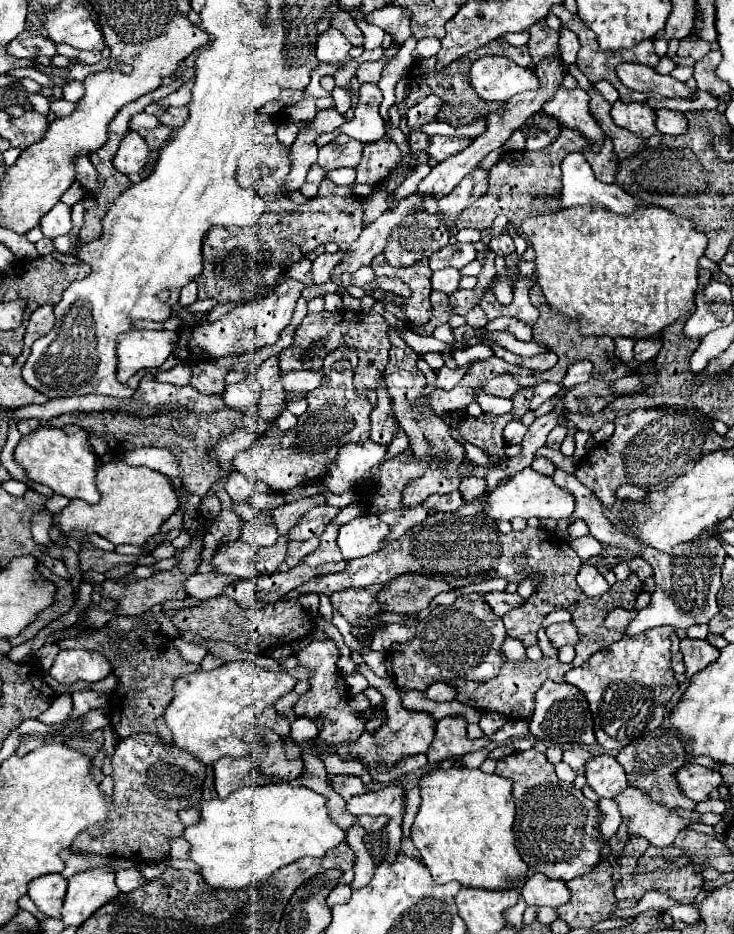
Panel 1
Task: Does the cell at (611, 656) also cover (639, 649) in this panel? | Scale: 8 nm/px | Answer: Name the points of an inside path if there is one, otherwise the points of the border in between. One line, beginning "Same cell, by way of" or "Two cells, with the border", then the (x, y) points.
Same cell, by way of (623, 660)

